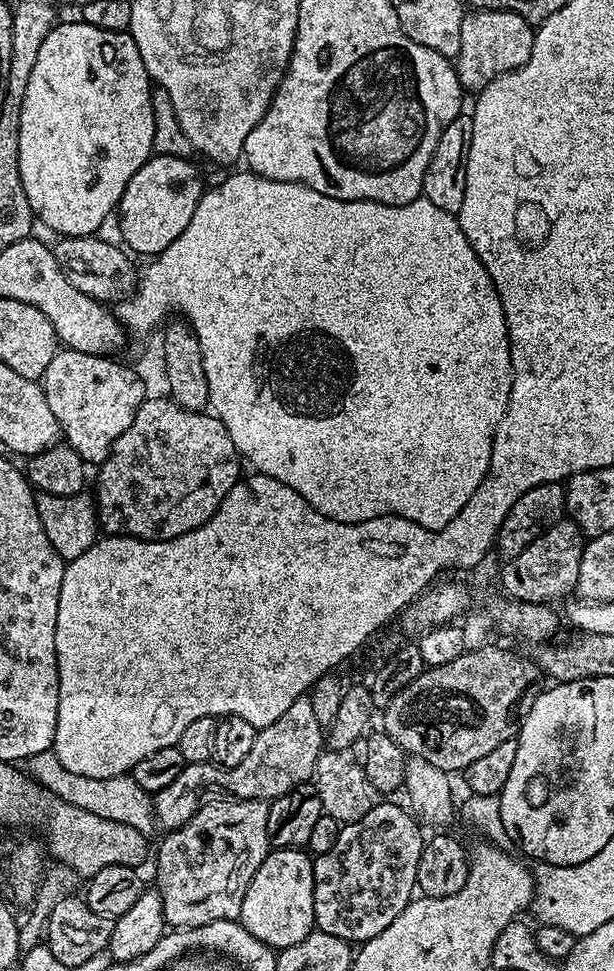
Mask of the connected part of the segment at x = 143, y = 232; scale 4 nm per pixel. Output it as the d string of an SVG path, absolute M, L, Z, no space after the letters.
M154 154L126 184L117 204L123 245L135 255L152 258L182 234L204 193L200 172L187 157Z

